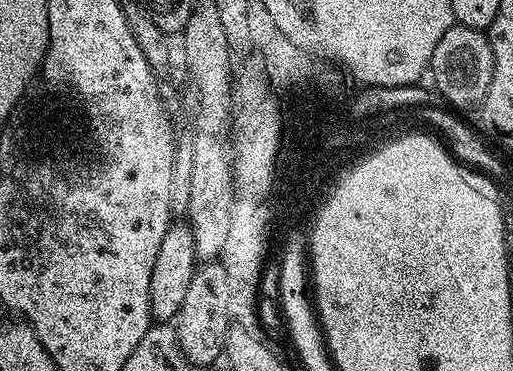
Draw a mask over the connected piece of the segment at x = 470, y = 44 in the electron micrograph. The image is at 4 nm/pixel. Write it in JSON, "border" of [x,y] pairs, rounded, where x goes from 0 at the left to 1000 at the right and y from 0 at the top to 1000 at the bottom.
{"border":[[[885,62],[856,124],[848,124],[848,146],[836,170],[842,224],[858,267],[869,280],[885,280],[891,291],[922,291],[943,283],[945,259],[953,251],[961,208],[961,137],[953,121],[951,94],[936,75],[912,75]]]}

